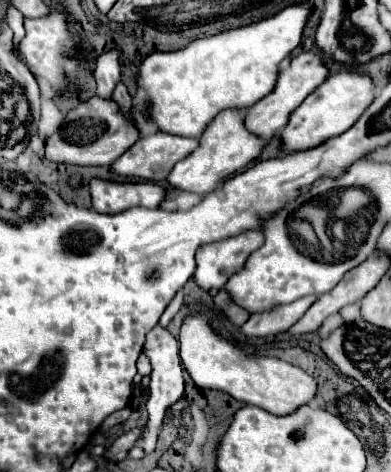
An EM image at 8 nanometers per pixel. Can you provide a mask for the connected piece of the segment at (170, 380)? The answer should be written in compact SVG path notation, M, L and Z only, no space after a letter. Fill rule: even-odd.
M154 326L148 336L146 336L146 344L144 344L144 354L150 358L152 362L152 374L150 374L150 398L148 398L148 422L142 428L142 440L138 442L144 450L144 454L150 454L156 448L156 438L166 414L166 408L172 406L182 394L184 394L184 374L182 374L182 364L180 364L180 356L178 356L178 340L164 330L162 326Z

